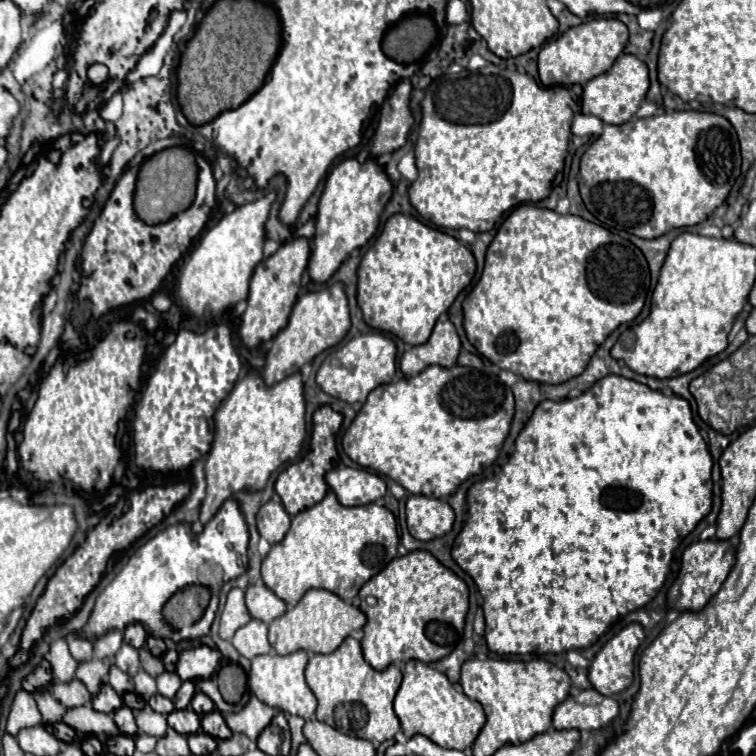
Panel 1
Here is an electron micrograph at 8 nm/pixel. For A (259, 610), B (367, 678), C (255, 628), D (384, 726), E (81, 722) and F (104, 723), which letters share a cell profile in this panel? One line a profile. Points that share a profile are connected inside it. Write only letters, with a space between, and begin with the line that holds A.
A
B D
C
E F

